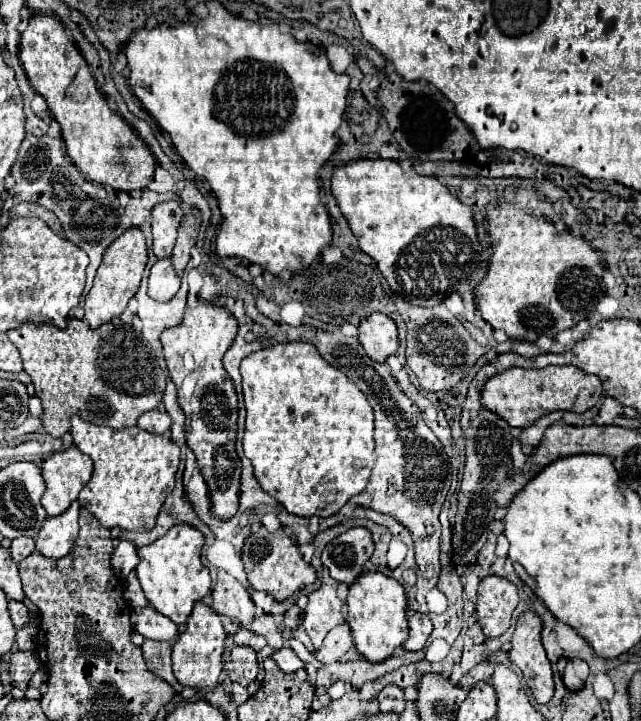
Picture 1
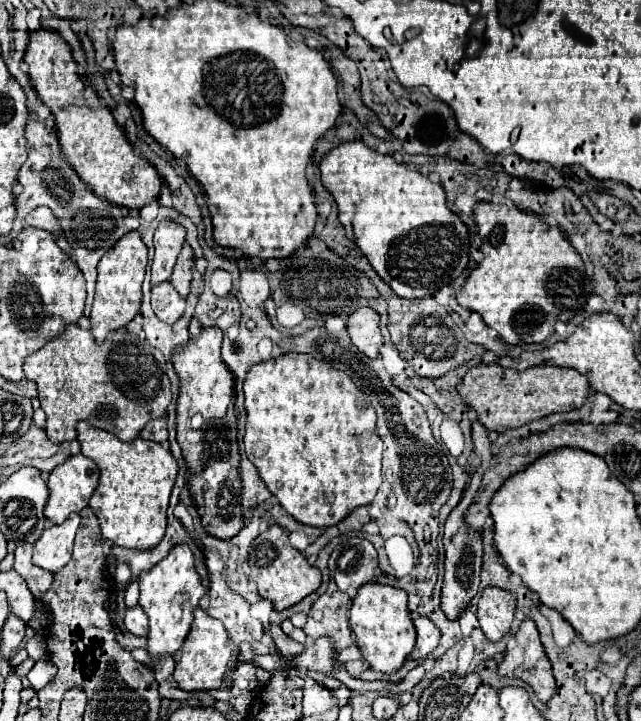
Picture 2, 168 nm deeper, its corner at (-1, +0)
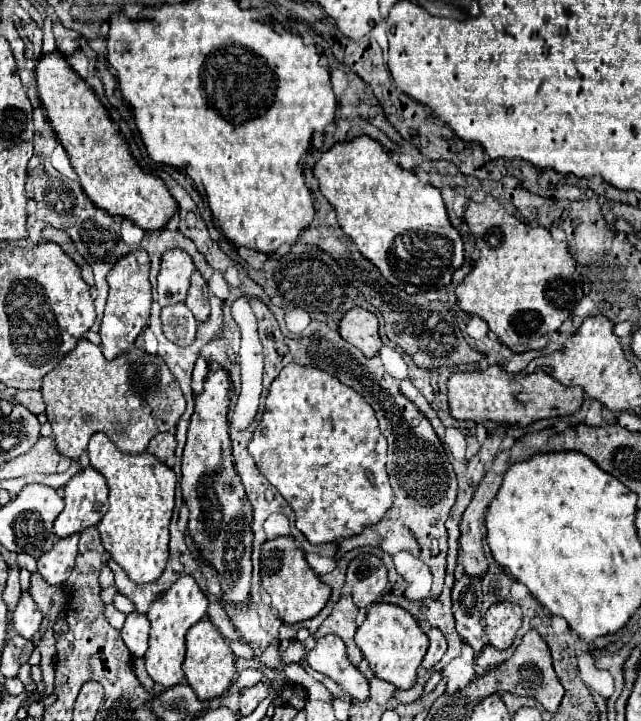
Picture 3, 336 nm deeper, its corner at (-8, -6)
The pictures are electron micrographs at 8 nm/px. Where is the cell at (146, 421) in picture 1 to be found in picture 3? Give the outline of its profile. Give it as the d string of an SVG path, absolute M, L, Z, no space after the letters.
M161 433L161 435L155 435L147 447L147 453L155 455L159 461L167 461L167 457L171 457L175 453L175 437L171 433Z

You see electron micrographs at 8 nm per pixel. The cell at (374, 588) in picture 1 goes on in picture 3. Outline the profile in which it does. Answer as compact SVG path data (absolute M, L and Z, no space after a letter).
M375 603L369 609L365 623L355 633L355 643L361 649L363 657L369 661L369 667L375 677L393 683L397 689L409 689L415 685L417 669L429 647L429 639L419 629L413 615L389 603Z

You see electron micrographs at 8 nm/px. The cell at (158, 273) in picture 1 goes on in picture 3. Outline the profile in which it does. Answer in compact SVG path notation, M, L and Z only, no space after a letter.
M183 303L165 307L161 311L161 321L163 321L163 333L171 343L187 347L195 341L197 321L195 321L193 313Z

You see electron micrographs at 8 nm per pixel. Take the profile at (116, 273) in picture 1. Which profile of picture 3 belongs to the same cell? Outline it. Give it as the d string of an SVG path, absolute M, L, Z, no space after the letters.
M135 249L123 255L107 275L109 299L105 307L105 317L101 323L101 349L105 359L115 359L127 351L139 333L145 329L151 313L151 283L149 283L149 257L147 251Z

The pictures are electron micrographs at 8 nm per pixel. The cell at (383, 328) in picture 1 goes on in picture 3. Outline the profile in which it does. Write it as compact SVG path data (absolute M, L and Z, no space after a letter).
M353 307L345 313L345 317L339 321L339 335L355 345L365 357L373 357L379 347L381 339L377 333L377 317L361 307Z

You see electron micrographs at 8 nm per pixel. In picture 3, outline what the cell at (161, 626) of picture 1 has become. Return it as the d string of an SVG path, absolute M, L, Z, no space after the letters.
M129 613L125 619L125 625L121 629L121 639L131 651L133 659L143 657L147 651L147 633L149 633L149 621L141 613Z

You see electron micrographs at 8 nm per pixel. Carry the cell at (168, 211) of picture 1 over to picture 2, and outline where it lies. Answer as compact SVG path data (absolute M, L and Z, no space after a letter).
M162 219L156 233L154 233L154 261L152 261L152 283L162 283L170 279L172 267L176 263L176 257L182 249L186 237L186 229L172 221Z

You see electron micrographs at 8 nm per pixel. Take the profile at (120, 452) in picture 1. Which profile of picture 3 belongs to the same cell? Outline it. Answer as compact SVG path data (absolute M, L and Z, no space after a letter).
M95 433L89 439L89 461L91 467L97 469L105 479L109 487L109 511L97 525L101 533L101 543L107 553L111 553L113 561L129 575L135 583L153 583L161 577L167 557L169 557L169 521L173 515L173 497L175 497L175 473L161 461L153 459L153 455L141 453L141 455L125 455L117 451L117 447L107 439L105 433Z

